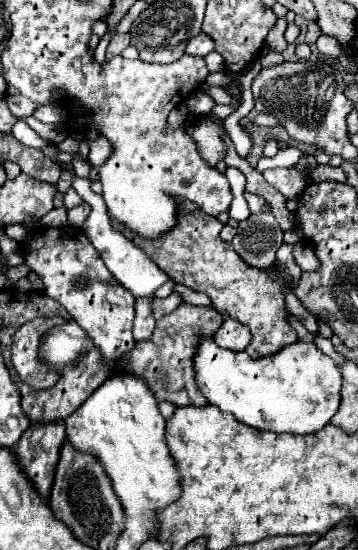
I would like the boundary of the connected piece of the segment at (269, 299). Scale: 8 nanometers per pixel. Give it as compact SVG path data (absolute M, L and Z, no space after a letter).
M180 199L176 227L172 227L172 231L168 231L168 235L162 235L160 239L140 239L140 235L132 235L128 227L116 223L116 219L110 221L114 229L130 235L170 279L194 291L206 293L222 315L238 319L240 323L250 327L252 341L246 349L250 357L266 357L298 341L296 331L286 321L284 293L280 291L280 285L286 283L286 279L282 277L282 273L278 273L280 279L274 281L268 277L266 271L246 265L232 249L232 243L220 239L220 231L224 225L216 217L210 217L194 203Z

